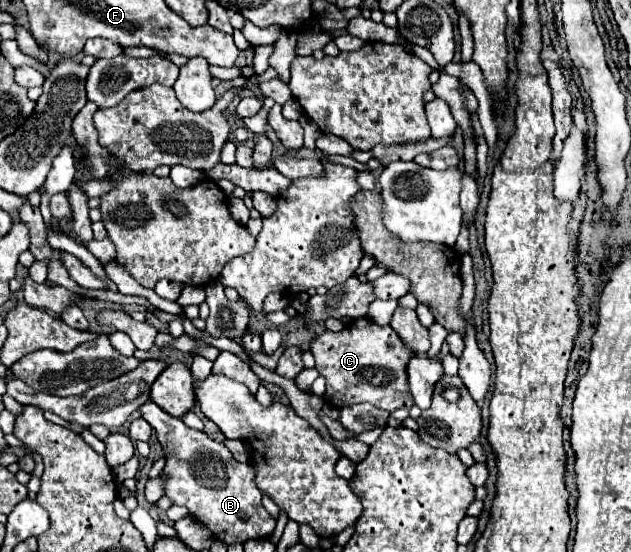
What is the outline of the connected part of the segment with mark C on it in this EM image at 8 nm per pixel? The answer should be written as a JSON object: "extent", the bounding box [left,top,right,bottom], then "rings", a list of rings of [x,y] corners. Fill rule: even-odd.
{"extent":[311,318,413,412],"rings":[[[369,318],[353,320],[341,332],[325,330],[311,342],[315,356],[315,368],[327,380],[323,400],[335,408],[349,404],[369,402],[381,410],[393,412],[397,408],[411,408],[413,398],[409,396],[405,368],[413,352],[401,342],[391,326],[377,326]]]}

